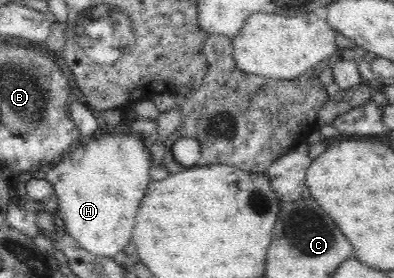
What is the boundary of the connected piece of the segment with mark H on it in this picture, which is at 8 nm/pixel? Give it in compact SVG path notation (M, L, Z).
M136 130L121 134L99 133L90 139L84 139L71 149L70 154L38 173L53 185L58 199L57 209L67 233L91 255L113 258L121 253L132 239L137 209L148 185L153 181L148 175L150 160L143 147L143 136Z

